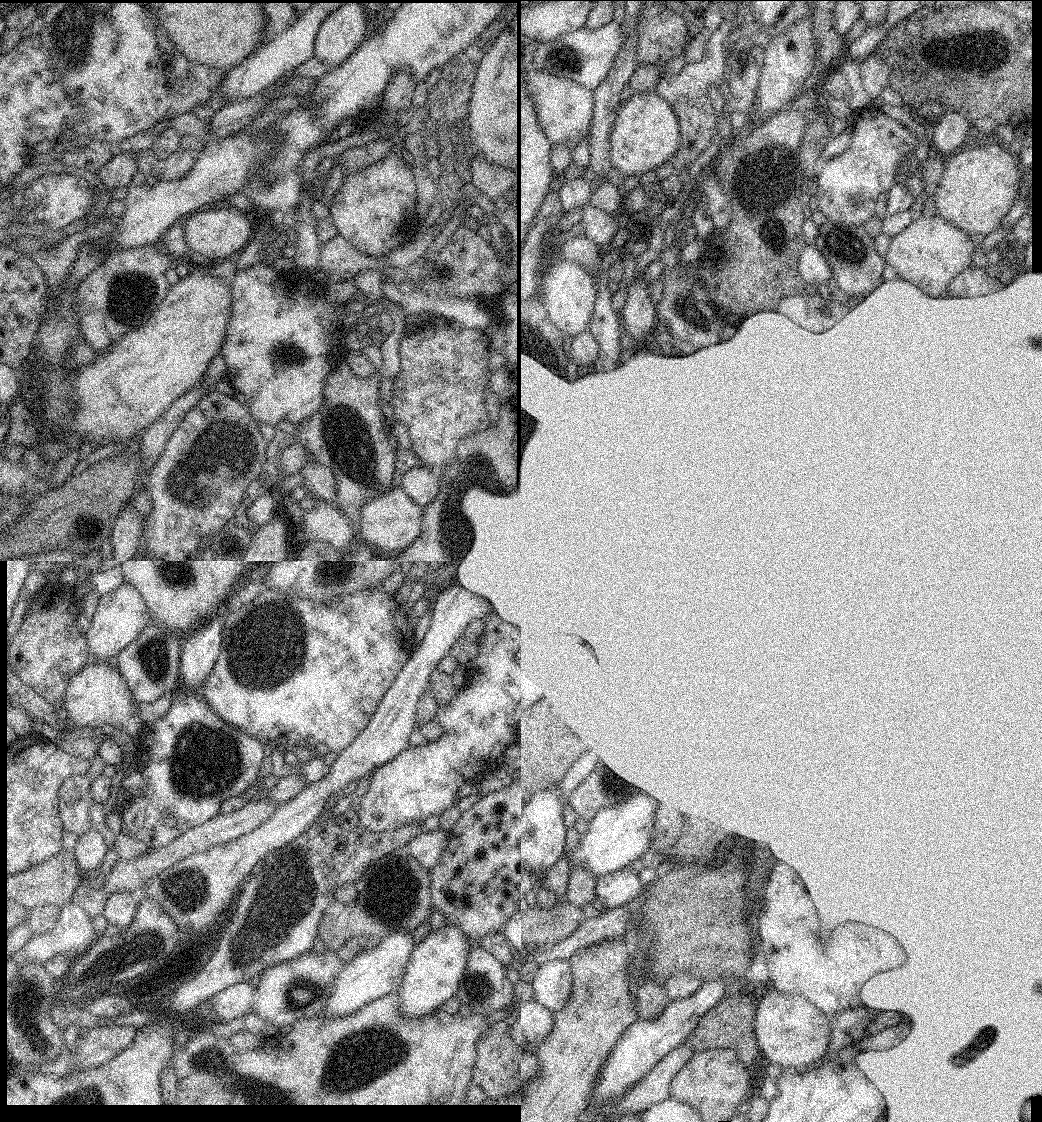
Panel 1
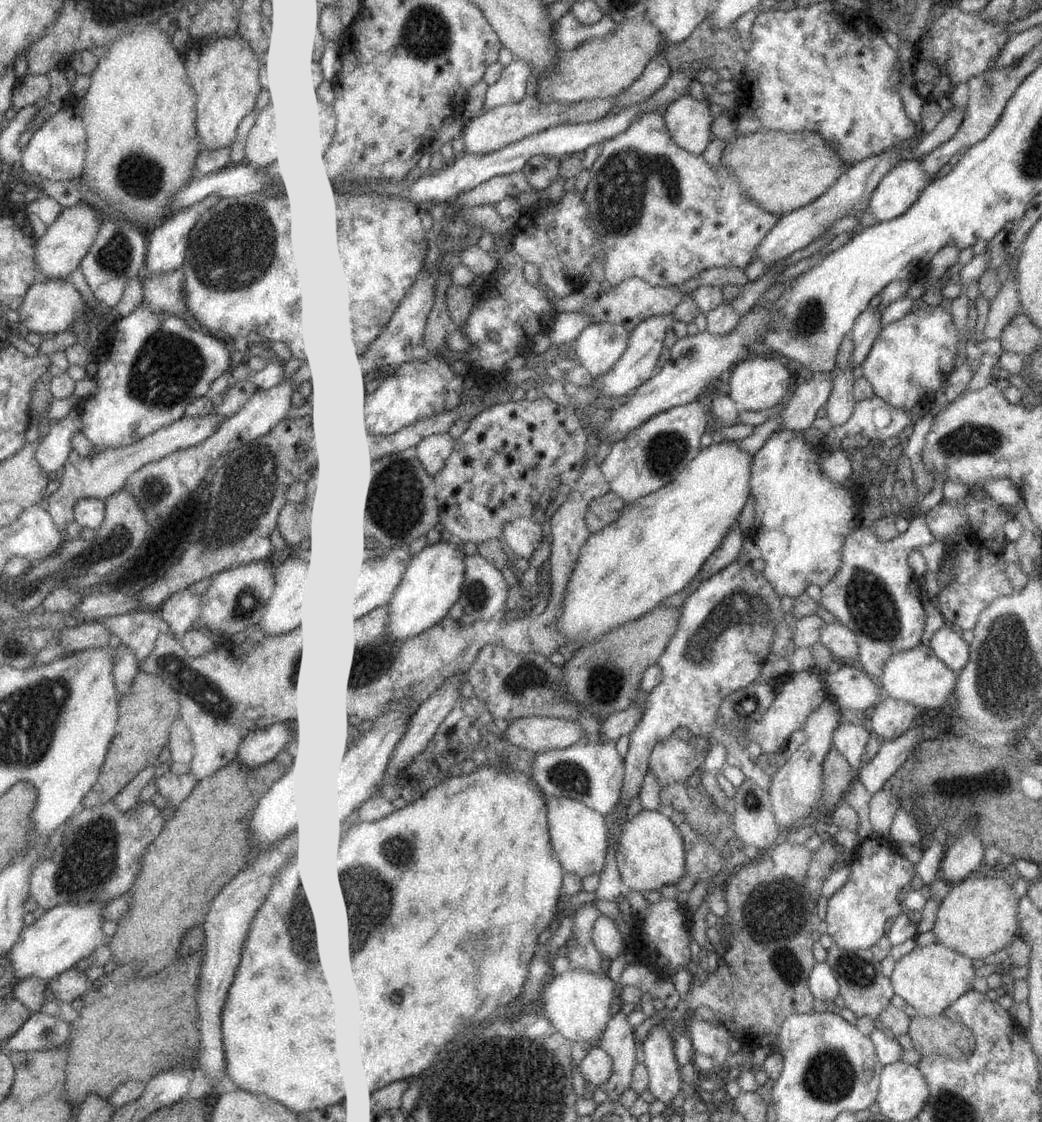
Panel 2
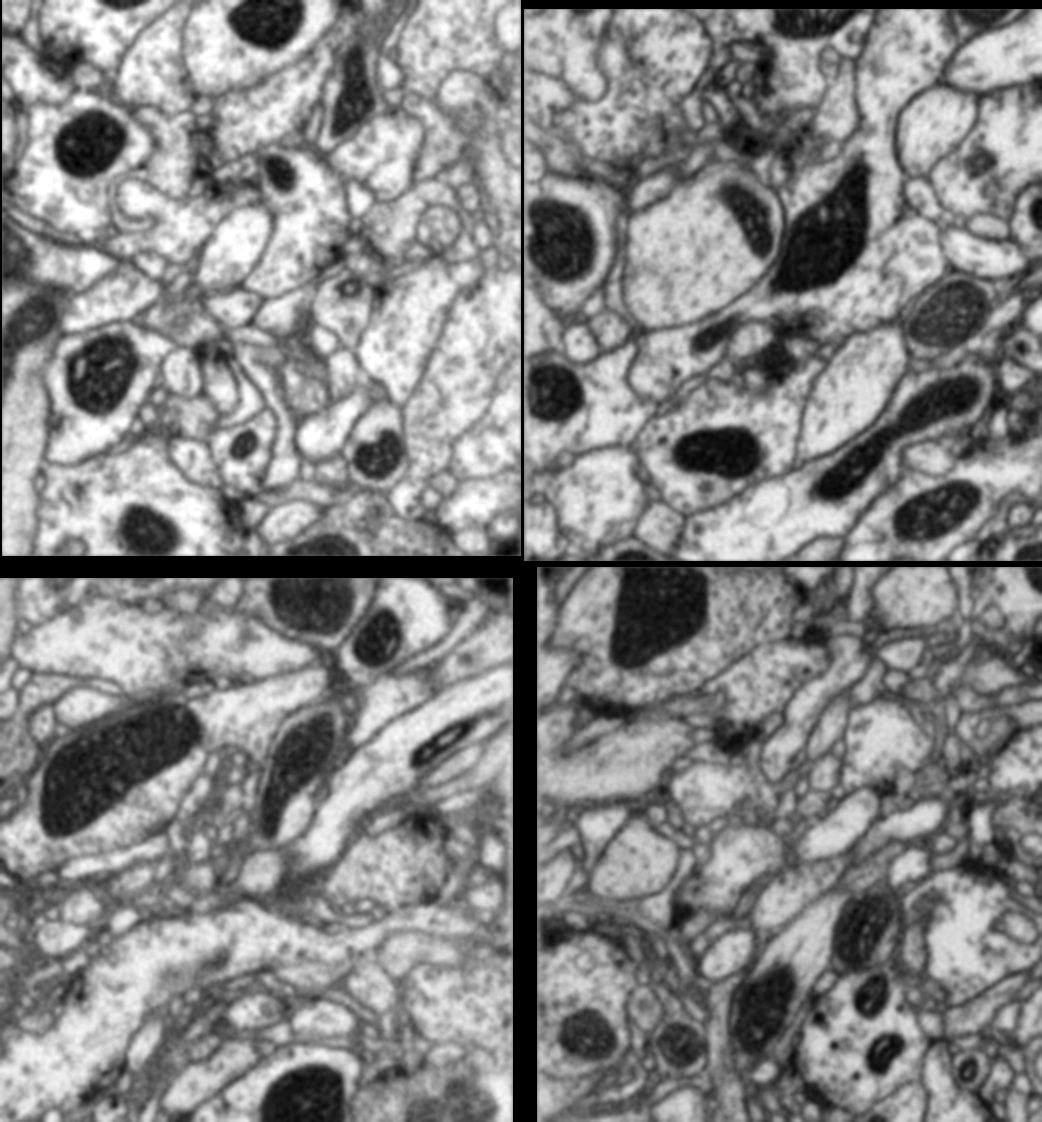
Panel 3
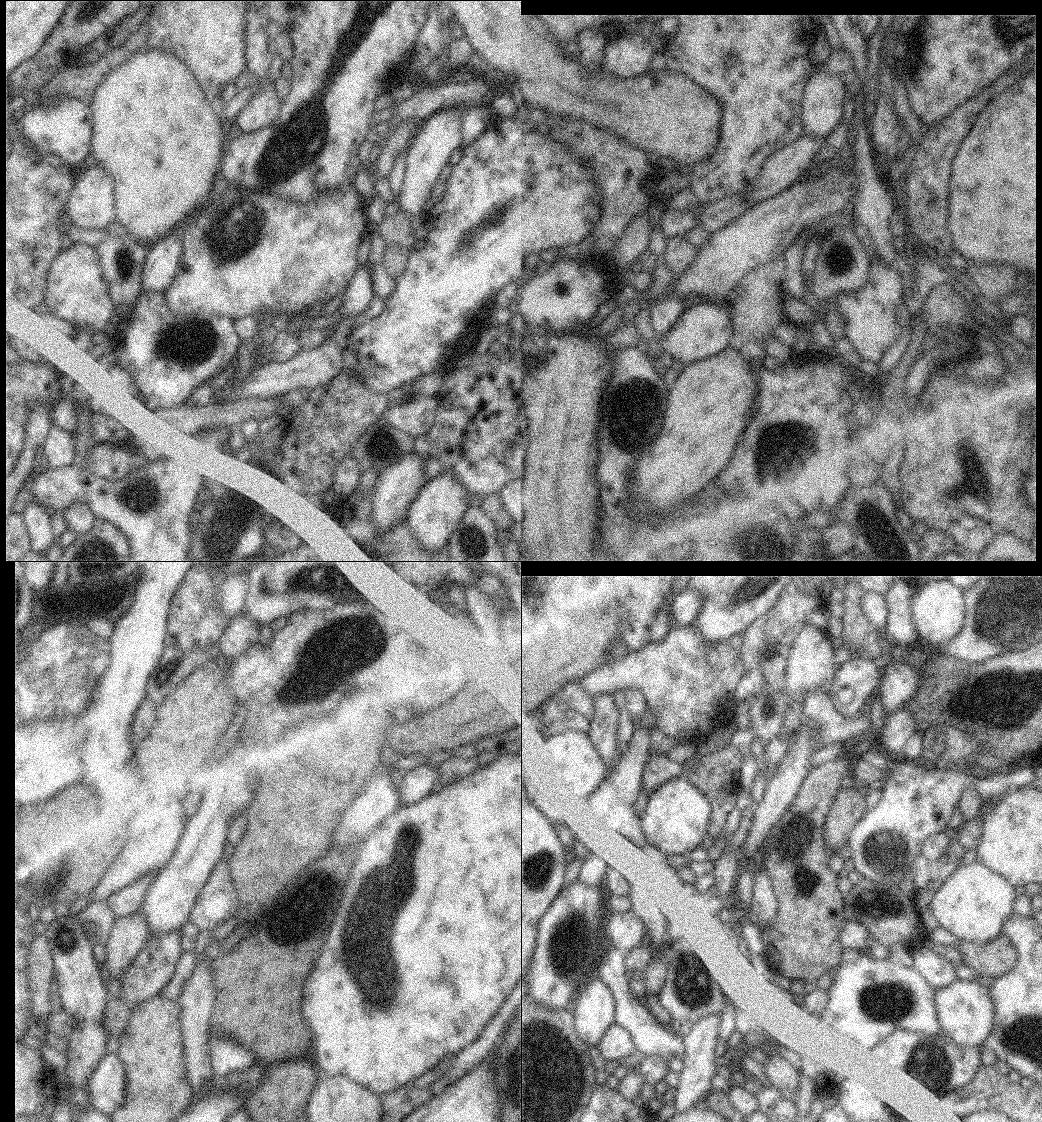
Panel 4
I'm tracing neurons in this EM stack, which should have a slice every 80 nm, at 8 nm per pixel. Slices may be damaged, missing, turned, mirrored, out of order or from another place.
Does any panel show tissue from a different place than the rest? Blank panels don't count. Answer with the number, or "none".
3

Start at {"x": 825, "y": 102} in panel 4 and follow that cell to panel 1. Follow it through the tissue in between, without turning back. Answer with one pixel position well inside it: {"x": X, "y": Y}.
{"x": 340, "y": 33}

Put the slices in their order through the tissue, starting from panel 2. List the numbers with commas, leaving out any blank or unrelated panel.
2, 1, 4

